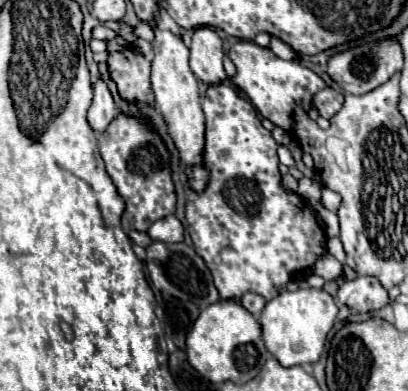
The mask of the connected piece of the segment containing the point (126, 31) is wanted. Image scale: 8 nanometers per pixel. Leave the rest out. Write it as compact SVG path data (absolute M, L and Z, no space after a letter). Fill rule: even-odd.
M109 21L105 23L105 26L113 29L118 36L121 36L129 43L133 43L137 40L137 37L134 35L134 27L129 26L125 23L122 23L120 21L114 22Z

